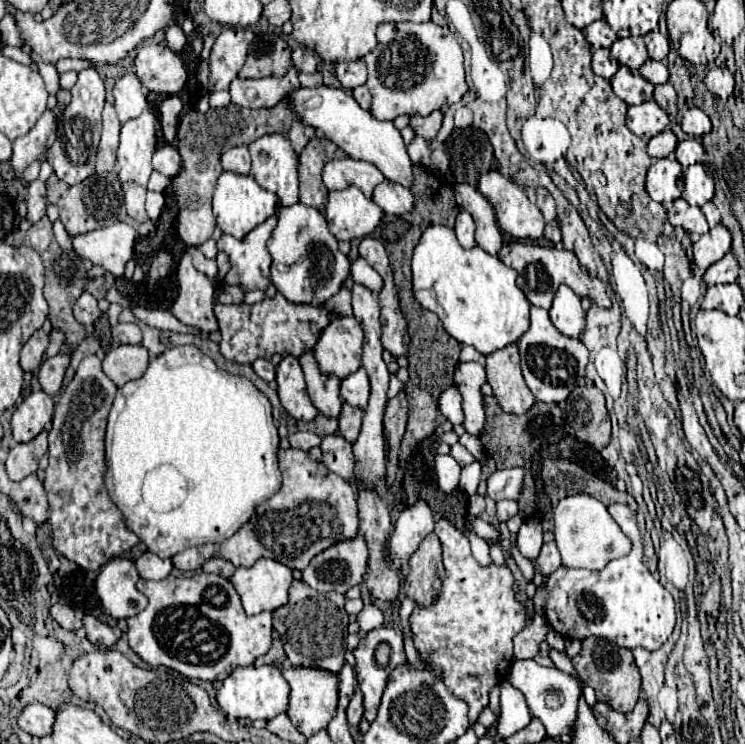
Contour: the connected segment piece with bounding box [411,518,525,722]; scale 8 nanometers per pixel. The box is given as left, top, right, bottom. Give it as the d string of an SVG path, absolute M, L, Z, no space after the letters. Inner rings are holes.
M437 518L435 534L439 536L441 546L443 546L443 564L445 564L443 594L437 598L433 606L413 610L411 614L413 642L423 660L437 664L437 668L445 672L447 688L469 704L469 720L475 722L481 708L485 708L489 702L489 690L507 676L507 668L511 666L511 660L505 660L503 652L513 652L513 636L525 626L525 610L515 600L515 594L513 594L515 580L507 566L499 568L491 564L487 568L481 568L471 554L467 536L463 536L445 518Z

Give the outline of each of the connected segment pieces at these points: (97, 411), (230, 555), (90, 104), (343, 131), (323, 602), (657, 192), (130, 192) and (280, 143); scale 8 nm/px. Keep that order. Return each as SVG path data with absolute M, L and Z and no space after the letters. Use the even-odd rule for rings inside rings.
M97 356L83 358L75 378L57 398L53 428L49 432L45 492L49 500L49 524L53 528L53 548L83 570L99 570L111 558L121 556L139 542L137 534L127 528L123 514L109 500L103 484L103 438L115 390L117 386L101 370L101 360Z
M289 448L279 450L279 468L283 472L281 490L269 498L257 512L253 520L235 532L229 540L221 544L203 544L197 548L187 548L171 558L177 570L197 570L213 556L233 562L235 566L251 568L259 558L269 558L285 564L291 570L305 570L309 562L323 550L335 546L343 540L353 540L359 534L359 510L355 488L345 482L341 476L329 472L321 462L315 462L307 452ZM287 516L315 516L313 526L299 524L305 518L287 518Z
M83 68L77 84L71 88L71 104L63 110L55 144L47 152L47 162L53 166L57 178L69 186L81 184L95 174L95 154L101 136L101 110L105 104L105 84L95 68Z
M325 84L319 88L297 88L289 94L289 98L291 108L301 116L301 120L307 126L321 130L325 138L335 142L347 156L375 164L383 176L395 184L405 188L413 186L413 162L409 160L401 132L393 126L393 122L381 122L373 118L371 112L363 110L345 90L329 88Z
M293 580L289 588L289 602L273 612L273 628L279 632L289 664L295 668L319 668L339 676L347 652L347 612L343 608L345 596L327 592L325 596L309 588L301 580Z
M675 158L655 160L647 172L647 194L659 204L671 204L681 198L683 170Z
M125 182L123 184L123 194L125 194L125 210L131 218L135 218L137 222L145 222L147 220L147 212L145 212L145 194L147 190L143 186L139 186L137 182Z
M265 134L249 144L249 152L253 158L251 174L257 184L269 192L275 192L281 200L281 206L297 204L297 154L289 144L289 138L283 134Z

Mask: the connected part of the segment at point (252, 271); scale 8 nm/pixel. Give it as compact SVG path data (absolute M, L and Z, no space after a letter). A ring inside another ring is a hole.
M277 216L267 218L247 236L237 240L231 234L223 234L217 248L227 252L231 258L231 270L223 278L225 284L239 284L243 290L265 290L269 284L271 254L267 250L267 240L277 226Z

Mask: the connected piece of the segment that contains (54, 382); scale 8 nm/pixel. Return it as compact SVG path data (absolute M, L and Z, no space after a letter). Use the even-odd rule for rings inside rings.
M59 352L53 358L45 358L41 368L39 368L39 384L41 388L51 396L57 398L61 392L61 384L63 384L63 376L65 370L69 366L69 356Z

